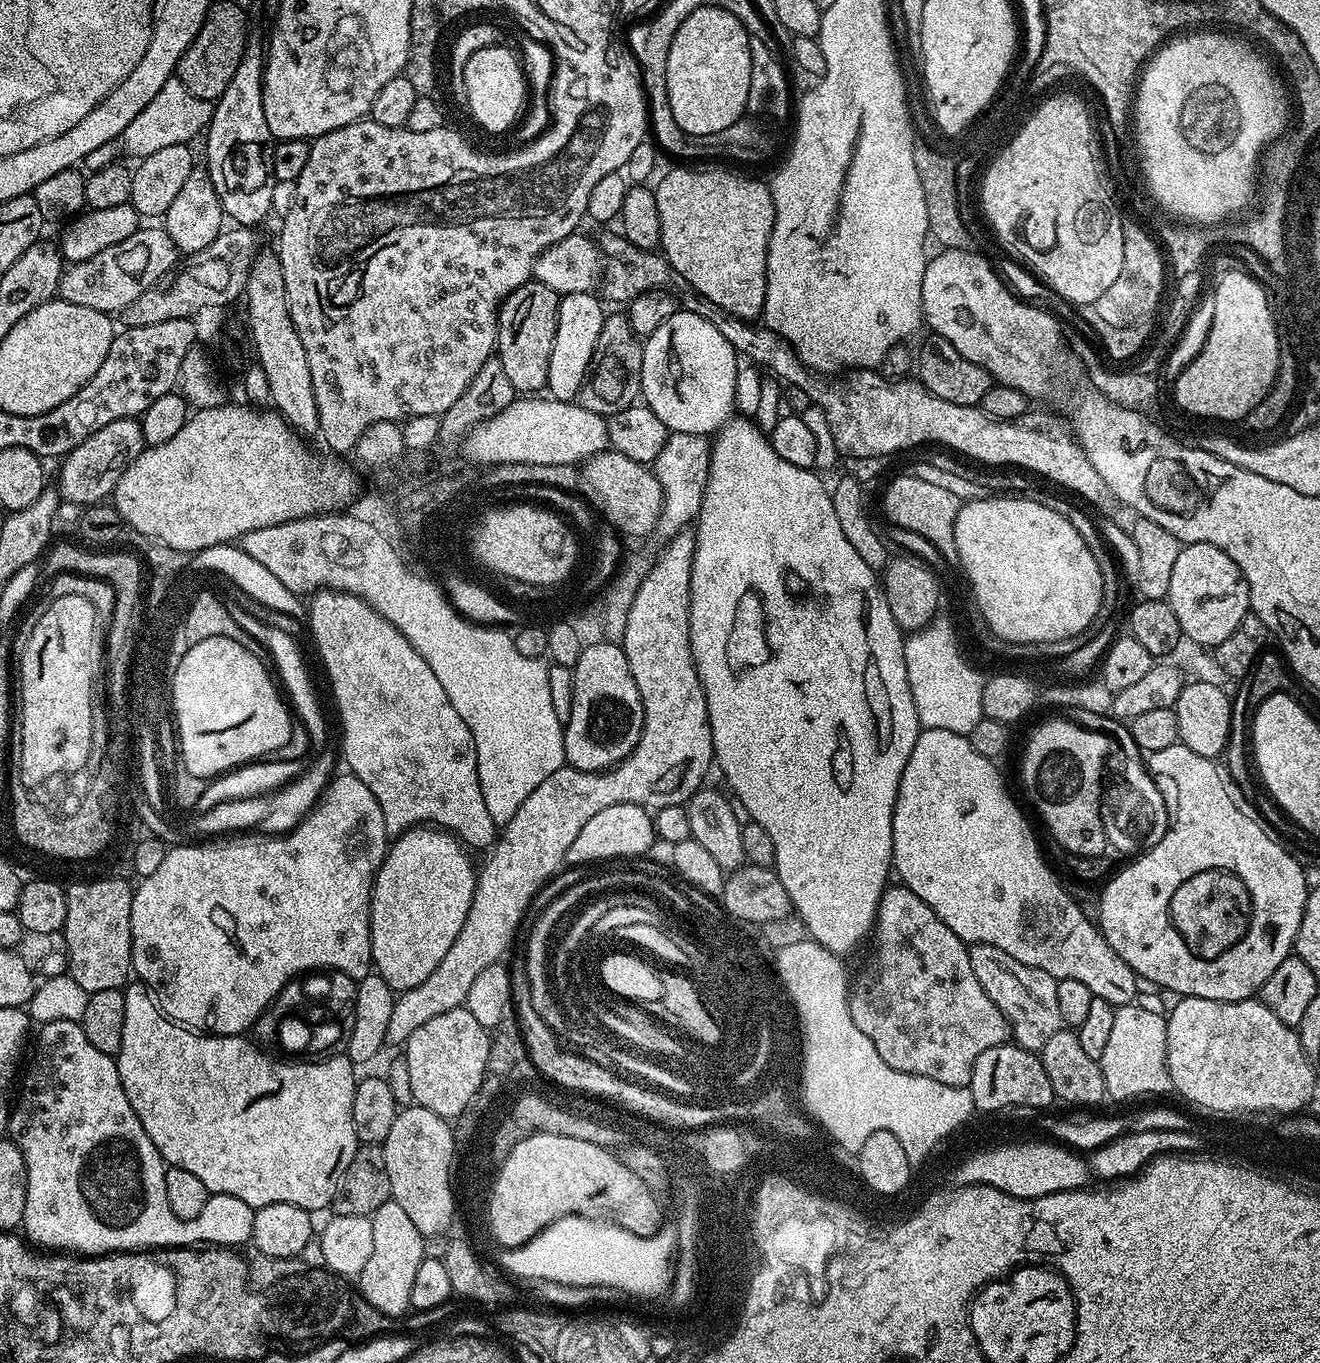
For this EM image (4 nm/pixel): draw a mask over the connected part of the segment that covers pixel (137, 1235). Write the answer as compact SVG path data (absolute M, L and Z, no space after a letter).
M63 1020L62 1022L50 1022L49 1024L39 1025L38 1031L35 1033L34 1044L36 1040L36 1049L32 1052L32 1061L28 1064L28 1073L24 1076L24 1085L20 1088L20 1097L15 1097L14 1103L10 1108L10 1115L8 1118L7 1135L18 1146L18 1150L24 1152L24 1161L26 1162L26 1170L28 1171L28 1181L26 1182L26 1214L24 1215L24 1222L22 1225L22 1232L25 1237L33 1245L39 1246L44 1250L59 1250L64 1254L83 1254L85 1257L89 1256L103 1256L113 1252L126 1252L129 1250L171 1250L177 1246L236 1246L232 1244L248 1244L252 1239L252 1231L254 1230L254 1210L250 1206L246 1206L246 1202L242 1202L242 1198L234 1198L230 1194L212 1194L209 1195L206 1207L203 1208L202 1214L198 1214L198 1218L193 1220L183 1220L178 1218L178 1214L174 1214L174 1210L170 1210L170 1202L166 1202L166 1178L164 1177L164 1169L166 1167L164 1159L158 1154L158 1150L154 1146L154 1142L150 1142L150 1134L146 1134L146 1130L142 1130L142 1122L138 1122L138 1114L134 1114L134 1106L130 1106L130 1098L126 1098L126 1090L122 1090L122 1078L118 1078L118 1066L113 1057L102 1054L102 1050L98 1050L90 1042L90 1038L86 1038L86 1030L83 1026L74 1020Z

